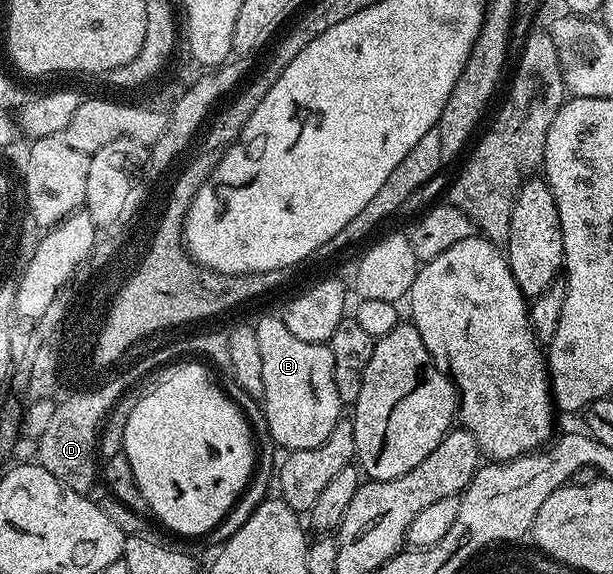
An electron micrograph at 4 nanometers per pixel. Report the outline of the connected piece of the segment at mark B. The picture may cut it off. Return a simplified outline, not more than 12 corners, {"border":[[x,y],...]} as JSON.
{"border":[[255,321],[273,445],[327,445],[342,419],[327,343]]}

